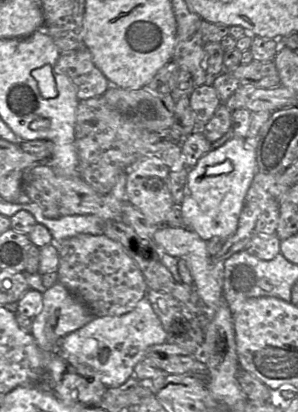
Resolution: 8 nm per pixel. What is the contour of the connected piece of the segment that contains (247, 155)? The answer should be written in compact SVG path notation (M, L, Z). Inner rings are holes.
M233 137L219 148L210 149L194 167L189 168L184 198L180 204L186 228L193 230L204 241L214 236L230 237L237 229L247 191L257 172L256 149L249 146L244 138Z

